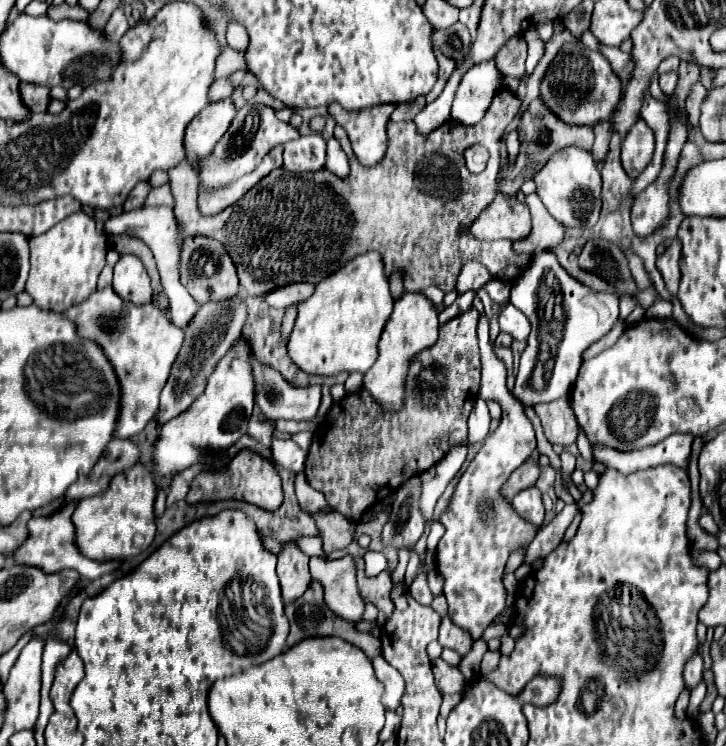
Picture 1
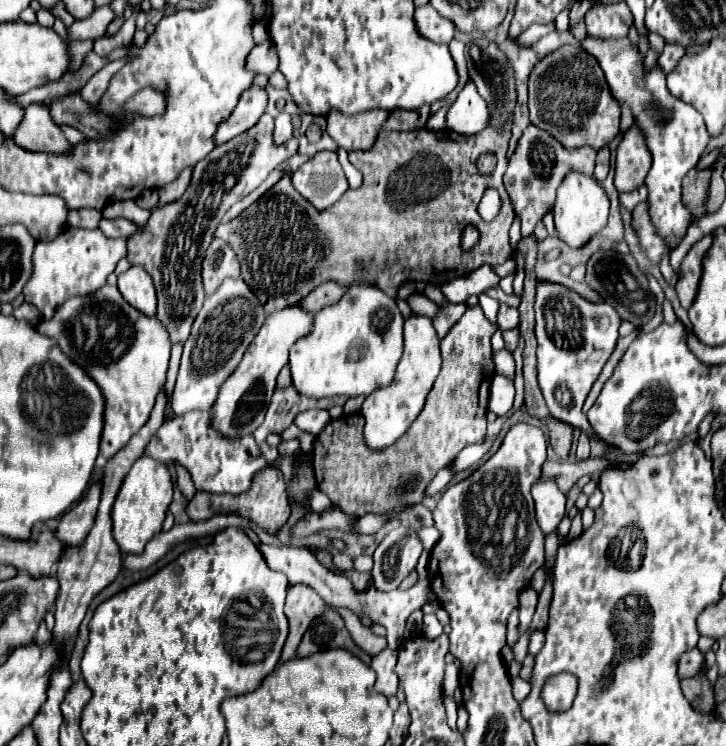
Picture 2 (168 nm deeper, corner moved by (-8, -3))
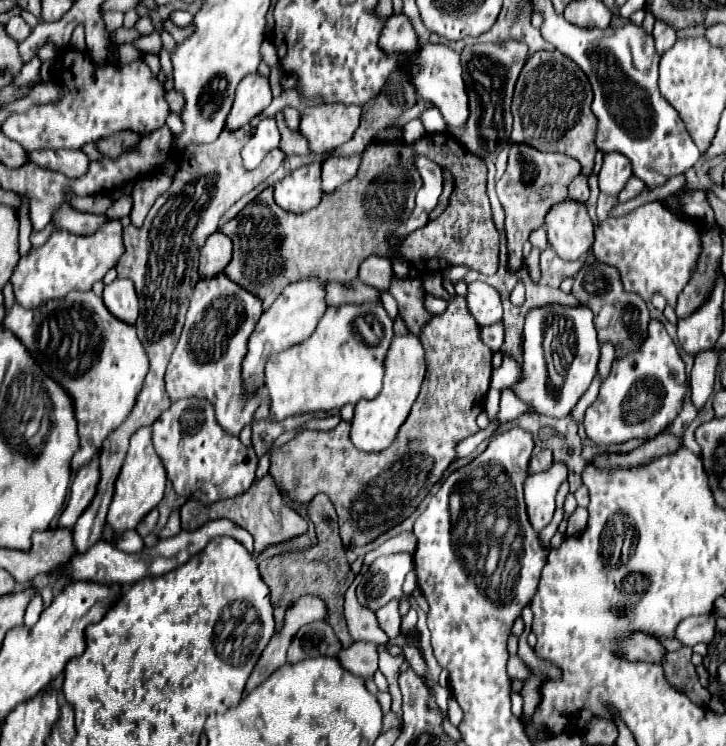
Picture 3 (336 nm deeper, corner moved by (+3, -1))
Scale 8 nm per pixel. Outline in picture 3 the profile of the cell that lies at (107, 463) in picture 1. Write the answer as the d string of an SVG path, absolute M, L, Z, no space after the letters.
M187 397L175 401L153 423L153 445L163 459L167 479L173 483L175 493L185 499L195 499L205 505L237 497L245 493L255 479L257 455L245 447L239 437L233 437L217 425L213 405L201 397Z

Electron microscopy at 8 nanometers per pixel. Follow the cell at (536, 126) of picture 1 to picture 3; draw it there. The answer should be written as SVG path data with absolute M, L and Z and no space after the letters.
M511 145L509 163L505 175L497 183L497 195L505 211L505 235L507 235L507 265L517 271L523 265L523 243L529 235L543 227L549 209L567 197L569 183L581 173L581 165L563 153L541 153L529 145Z

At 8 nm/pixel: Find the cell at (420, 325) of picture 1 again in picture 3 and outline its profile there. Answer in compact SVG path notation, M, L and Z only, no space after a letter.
M407 333L403 337L395 337L391 349L385 357L385 377L383 391L373 401L359 401L355 405L355 417L351 421L351 441L359 451L377 453L387 449L395 437L399 427L405 423L425 377L425 355L417 335Z

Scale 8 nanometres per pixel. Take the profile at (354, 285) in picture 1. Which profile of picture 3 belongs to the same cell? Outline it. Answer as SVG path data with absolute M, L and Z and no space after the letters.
M365 303L365 305L341 305L337 309L327 309L317 329L307 341L269 357L265 365L265 387L271 397L271 417L275 421L283 421L291 415L341 409L347 403L355 405L361 399L377 397L377 393L381 393L383 359L393 339L391 325L393 321L387 317L383 305Z

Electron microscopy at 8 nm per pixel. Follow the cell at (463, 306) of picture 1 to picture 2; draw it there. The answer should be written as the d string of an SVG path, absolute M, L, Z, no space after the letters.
M460 303L460 305L448 305L448 307L444 307L444 309L442 309L434 319L432 319L440 339L442 339L442 337L452 329L452 325L460 319L460 315L464 315L466 309L468 309L466 303Z

